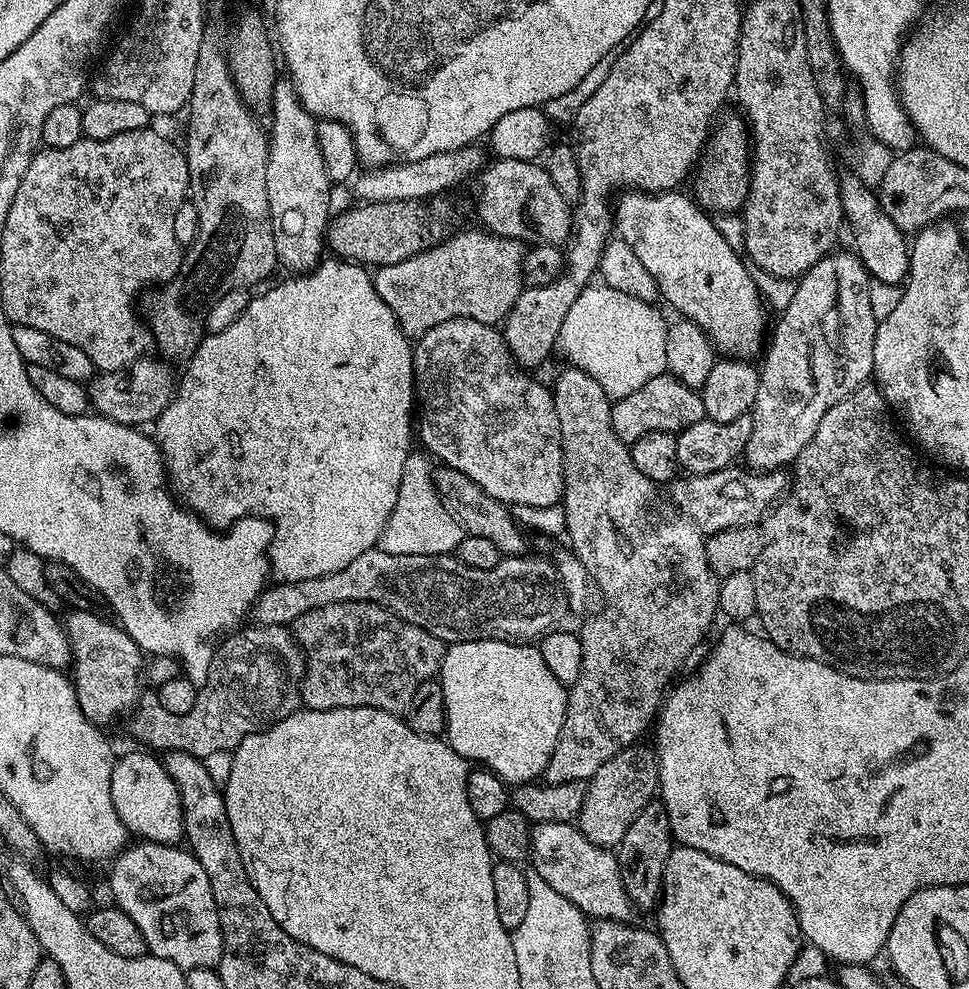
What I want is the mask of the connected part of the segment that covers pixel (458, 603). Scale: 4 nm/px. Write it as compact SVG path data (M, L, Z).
M379 547L366 554L358 554L350 566L342 566L334 574L322 574L322 578L306 578L306 582L286 584L276 582L261 594L255 605L255 615L261 624L282 624L290 626L302 614L330 606L334 602L371 602L434 634L448 644L462 640L511 640L513 642L536 642L559 629L564 615L569 615L568 596L556 575L556 566L547 555L509 555L501 558L494 570L474 570L466 566L455 555L427 556L426 554L386 554Z

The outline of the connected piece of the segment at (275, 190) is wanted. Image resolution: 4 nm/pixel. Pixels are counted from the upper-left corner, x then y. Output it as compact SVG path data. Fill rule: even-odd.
M277 79L272 91L270 115L272 132L270 128L266 198L273 210L276 259L292 271L289 273L307 274L315 269L326 252L334 181L326 174L326 162L322 162L322 150L318 150L317 117L311 116L306 106L302 106L291 80Z

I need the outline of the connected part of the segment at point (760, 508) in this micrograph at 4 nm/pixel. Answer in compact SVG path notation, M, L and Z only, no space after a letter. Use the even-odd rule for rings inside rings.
M733 466L714 474L685 475L677 479L670 488L673 500L671 503L683 515L691 518L701 532L711 534L747 524L759 525L773 505L785 495L789 484L789 473L784 470L754 472L744 466Z

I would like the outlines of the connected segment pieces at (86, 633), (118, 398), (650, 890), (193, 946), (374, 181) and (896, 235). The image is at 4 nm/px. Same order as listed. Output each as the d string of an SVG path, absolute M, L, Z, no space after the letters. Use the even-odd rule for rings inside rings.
M72 610L68 613L70 613L69 616L63 617L62 623L72 647L70 679L76 689L78 706L82 710L82 714L86 714L90 723L97 726L112 724L115 722L116 716L122 715L123 712L131 713L141 703L140 676L142 680L142 669L146 664L145 653L141 652L134 642L134 638L130 638L130 634L126 634L119 623L113 622L111 619L103 620L102 617L95 616L96 612L92 610Z
M141 358L127 364L122 370L99 373L90 384L90 404L99 415L119 424L129 426L151 425L166 410L166 406L176 395L177 373L172 373L173 365L163 359Z
M653 802L646 805L630 822L630 830L622 834L616 852L616 861L620 863L622 886L626 886L626 894L630 897L637 909L657 907L664 887L664 871L666 858L670 858L674 841L670 830L670 818L666 818L663 804Z
M132 842L111 861L112 873L108 876L108 888L112 891L115 907L130 914L130 922L138 926L151 955L166 958L185 970L190 968L216 968L224 953L224 939L218 922L218 910L214 906L214 894L210 894L210 878L202 870L202 862L187 847L175 844L149 844Z
M480 146L458 150L446 150L442 154L430 154L430 158L418 158L405 164L386 164L383 168L368 168L355 177L356 192L361 201L390 202L391 200L423 200L447 193L447 188L469 180L484 167L486 157Z
M844 174L840 176L840 197L844 223L847 231L852 231L852 240L856 243L855 255L859 256L860 263L868 271L869 277L880 284L903 285L908 278L910 244L902 229L890 222L890 214L882 210L879 195L857 175Z

